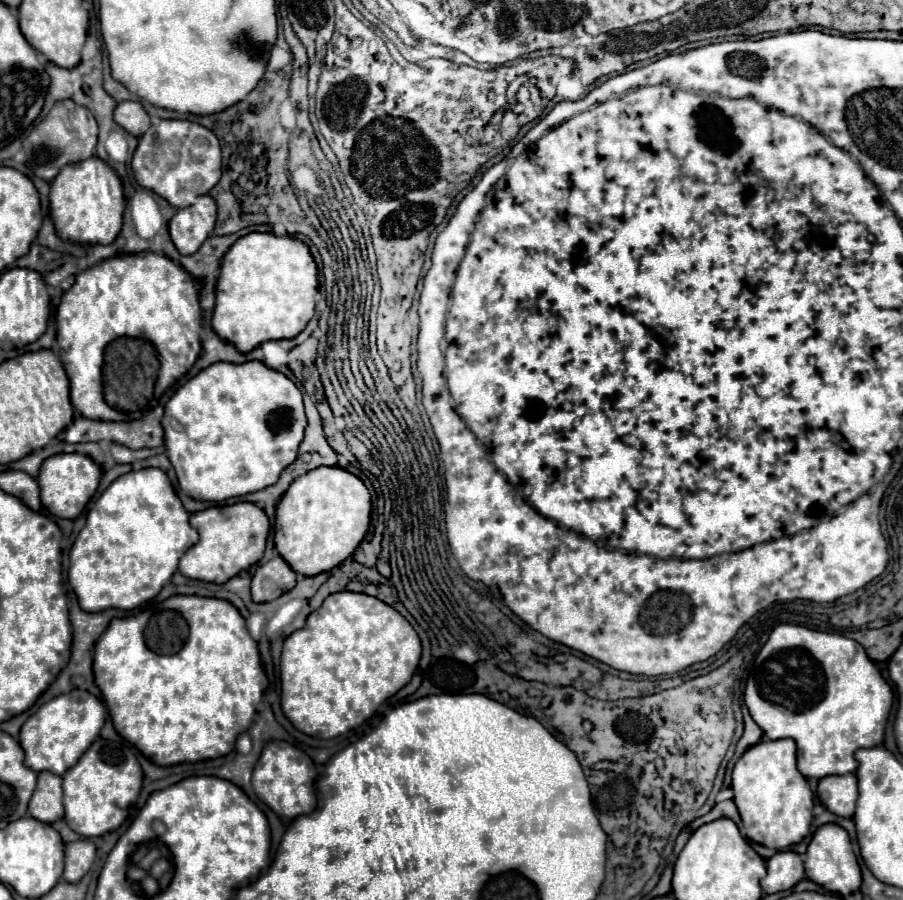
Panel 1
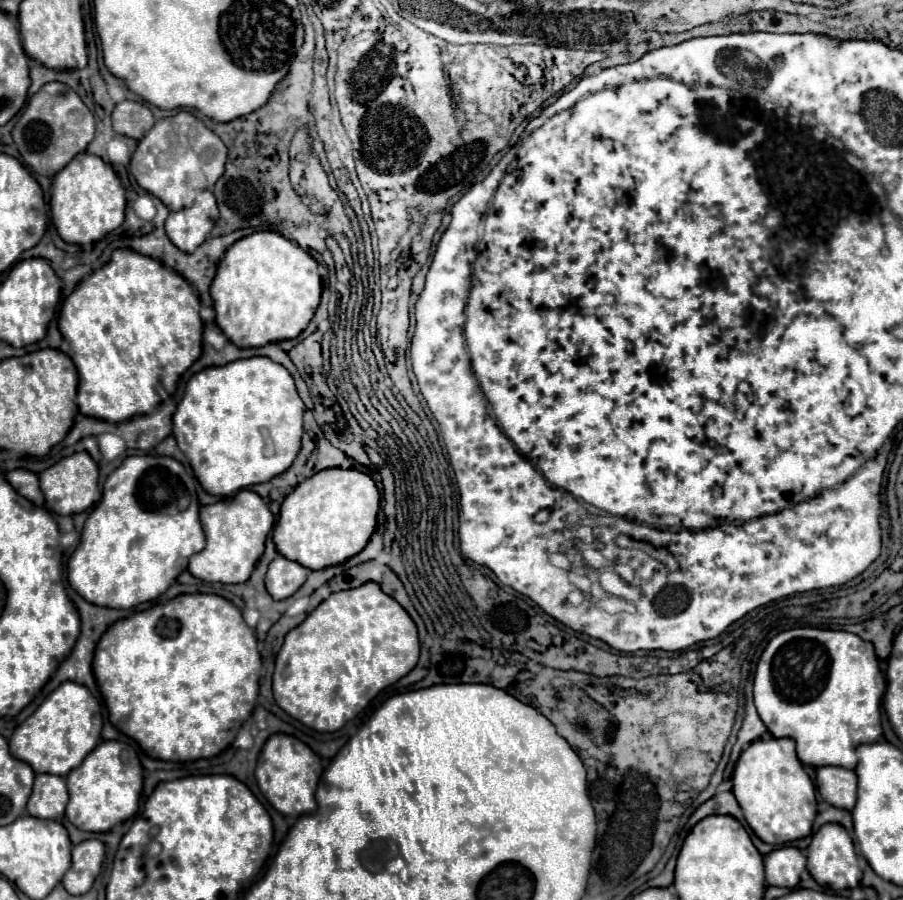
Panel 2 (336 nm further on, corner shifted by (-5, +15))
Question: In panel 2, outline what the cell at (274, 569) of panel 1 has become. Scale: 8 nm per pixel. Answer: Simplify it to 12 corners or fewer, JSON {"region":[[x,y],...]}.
{"region":[[277,555],[265,575],[267,593],[277,601],[303,585],[307,567]]}

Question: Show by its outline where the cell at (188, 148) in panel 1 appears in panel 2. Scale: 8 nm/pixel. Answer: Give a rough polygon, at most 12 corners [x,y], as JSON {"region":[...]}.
{"region":[[193,113],[153,125],[131,157],[171,211],[225,171],[225,143]]}

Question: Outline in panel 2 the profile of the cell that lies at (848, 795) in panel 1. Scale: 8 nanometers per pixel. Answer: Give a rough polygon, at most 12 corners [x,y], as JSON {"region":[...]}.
{"region":[[819,767],[817,789],[833,807],[851,811],[857,775],[843,767]]}

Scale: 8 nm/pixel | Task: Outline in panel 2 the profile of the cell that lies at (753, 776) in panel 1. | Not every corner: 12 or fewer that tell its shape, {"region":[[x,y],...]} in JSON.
{"region":[[793,739],[753,741],[733,795],[765,843],[811,833],[813,781]]}

